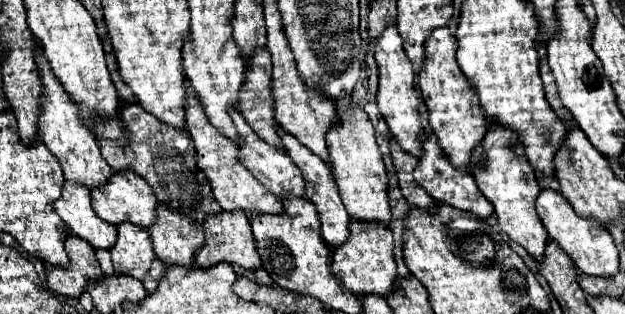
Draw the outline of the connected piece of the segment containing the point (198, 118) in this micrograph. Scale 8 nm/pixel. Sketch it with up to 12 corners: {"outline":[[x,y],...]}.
{"outline":[[186,82],[186,128],[224,212],[282,216]]}

